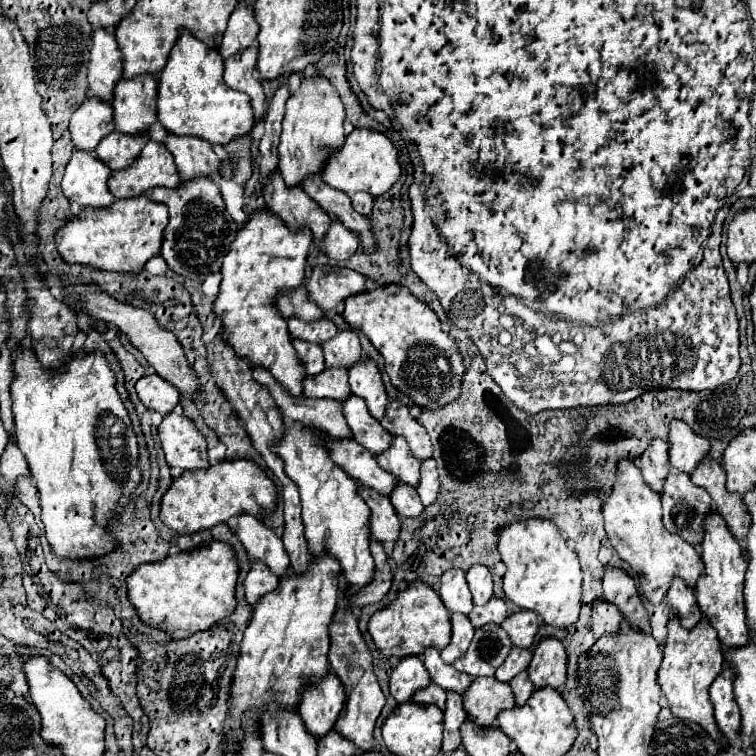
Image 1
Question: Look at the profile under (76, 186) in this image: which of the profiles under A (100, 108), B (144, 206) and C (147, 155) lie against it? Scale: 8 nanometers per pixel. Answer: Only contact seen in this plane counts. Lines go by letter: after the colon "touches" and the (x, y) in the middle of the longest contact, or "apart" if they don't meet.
A: touches (83, 150)
B: touches (99, 207)
C: touches (108, 186)

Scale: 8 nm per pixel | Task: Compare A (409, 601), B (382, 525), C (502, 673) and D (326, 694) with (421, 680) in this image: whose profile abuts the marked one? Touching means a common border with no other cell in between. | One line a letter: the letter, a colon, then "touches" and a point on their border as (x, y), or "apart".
A: touches (409, 655)
B: apart
C: apart
D: apart

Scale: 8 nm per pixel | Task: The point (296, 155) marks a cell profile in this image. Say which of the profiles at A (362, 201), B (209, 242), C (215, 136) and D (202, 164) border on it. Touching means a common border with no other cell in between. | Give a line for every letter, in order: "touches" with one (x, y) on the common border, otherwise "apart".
A: apart
B: apart
C: apart
D: apart

